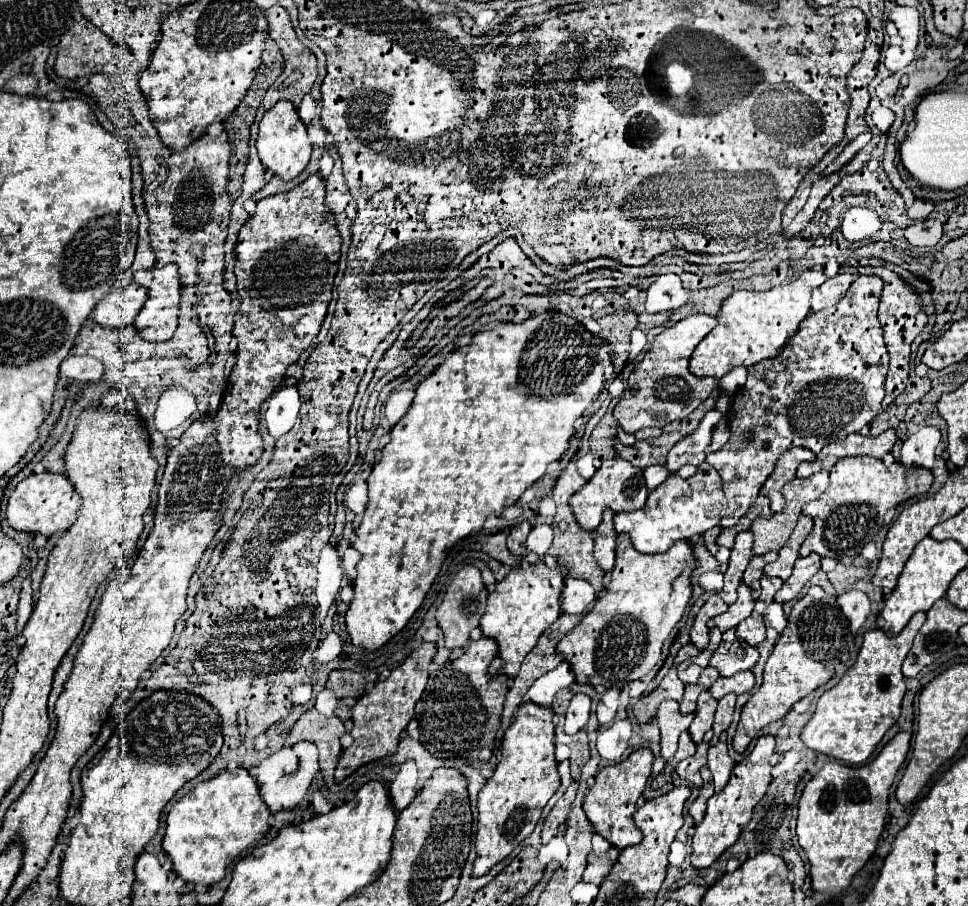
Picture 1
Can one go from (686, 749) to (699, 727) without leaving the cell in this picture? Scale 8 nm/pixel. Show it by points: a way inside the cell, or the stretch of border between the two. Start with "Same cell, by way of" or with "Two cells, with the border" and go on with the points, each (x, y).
Two cells, with the border (688, 730), (690, 732), (690, 737), (692, 738), (692, 741), (694, 741), (695, 744), (697, 744)

